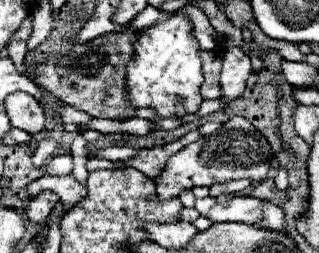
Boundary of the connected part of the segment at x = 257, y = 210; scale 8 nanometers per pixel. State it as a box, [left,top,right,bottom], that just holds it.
[207,197,263,225]

